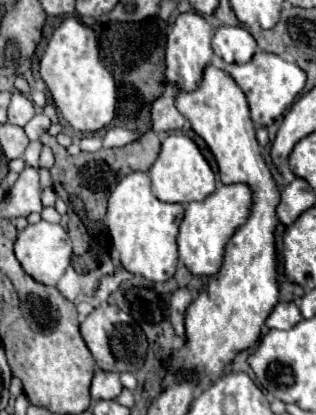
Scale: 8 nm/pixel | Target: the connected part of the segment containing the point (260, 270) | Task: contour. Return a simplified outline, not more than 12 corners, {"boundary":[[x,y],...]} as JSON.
{"boundary":[[208,66],[178,112],[254,204],[186,310],[182,372],[222,374],[278,302],[280,192],[240,86]]}

